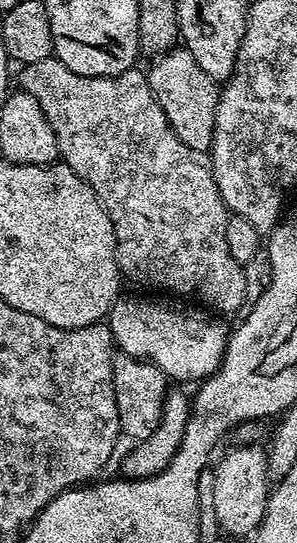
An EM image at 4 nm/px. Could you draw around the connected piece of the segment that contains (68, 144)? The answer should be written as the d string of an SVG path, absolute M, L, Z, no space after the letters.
M54 57L28 63L22 71L22 90L37 97L41 113L53 125L62 162L90 185L113 221L120 276L143 287L156 287L159 293L172 291L172 296L186 297L215 313L235 311L243 302L246 304L246 270L244 264L233 261L225 241L229 212L211 172L210 158L189 149L173 133L157 97L153 97L153 89L149 89L146 74L132 69L120 75L85 77Z

